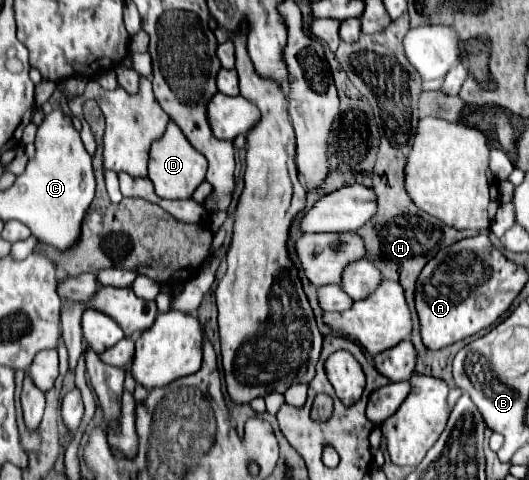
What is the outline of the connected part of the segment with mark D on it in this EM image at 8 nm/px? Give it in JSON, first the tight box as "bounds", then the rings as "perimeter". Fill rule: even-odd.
{"bounds":[149,121,207,199],"perimeter":[[[169,121],[165,135],[153,141],[149,151],[149,179],[155,185],[155,193],[163,199],[189,199],[193,191],[205,181],[207,161],[203,153],[199,153],[187,137],[183,137],[181,129],[175,121]]]}

